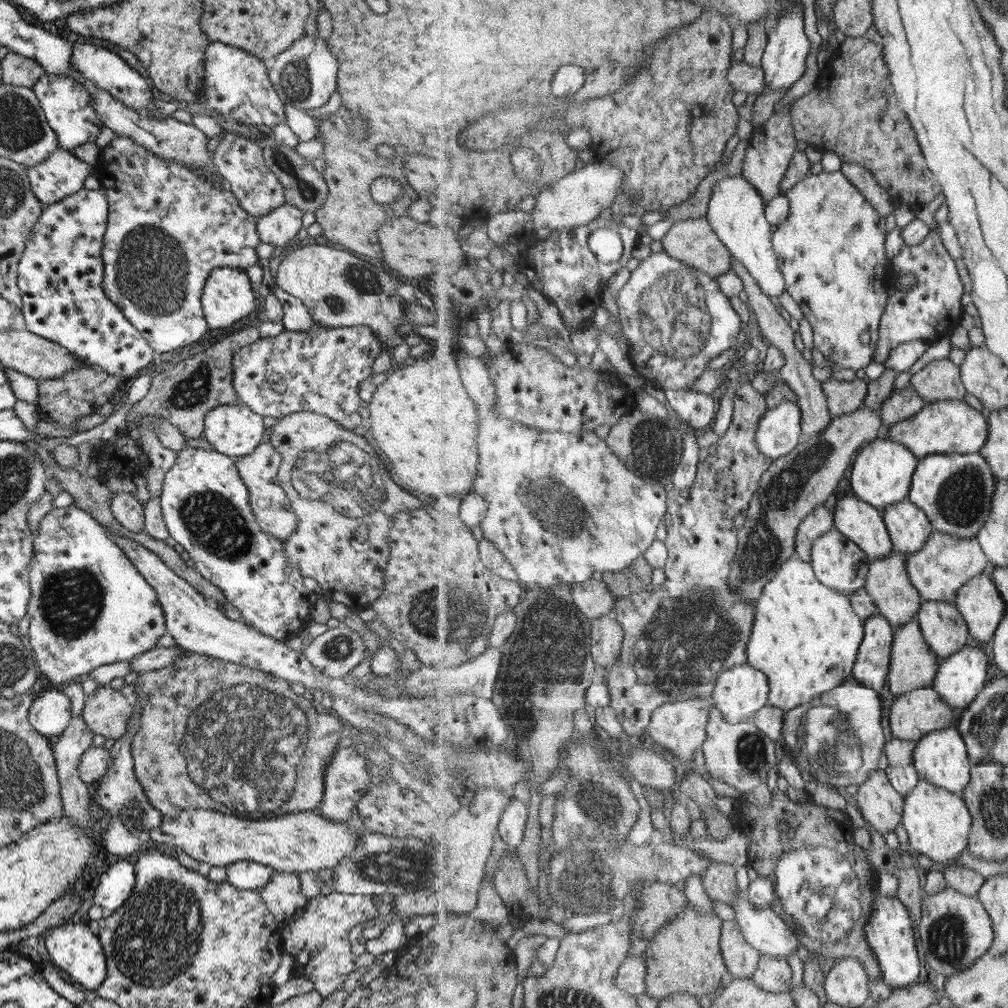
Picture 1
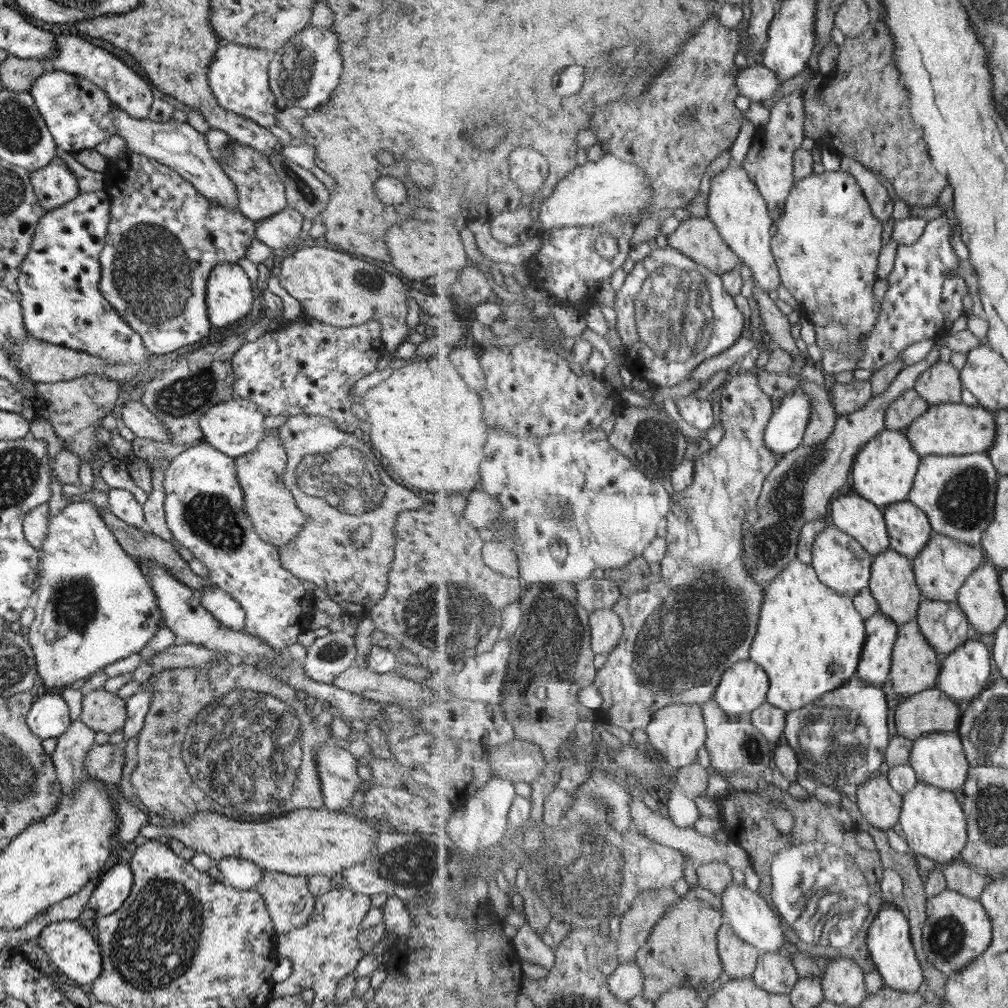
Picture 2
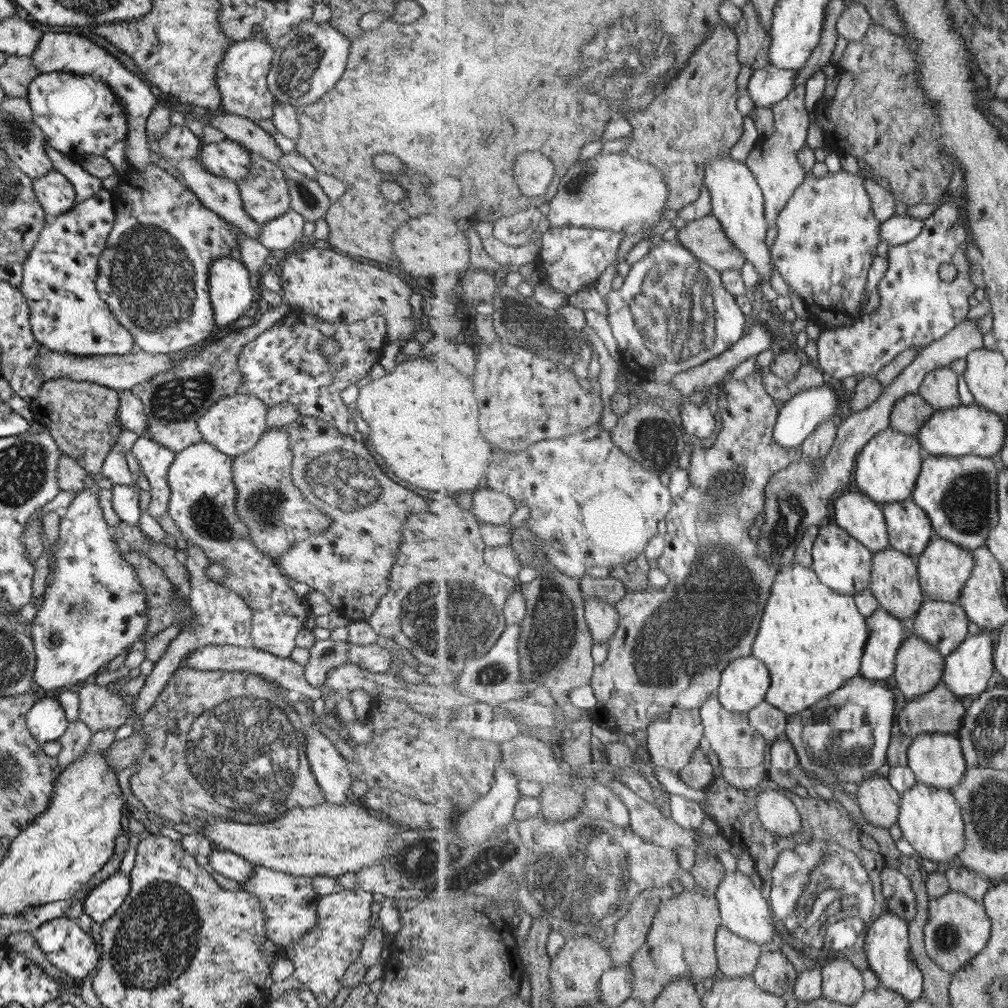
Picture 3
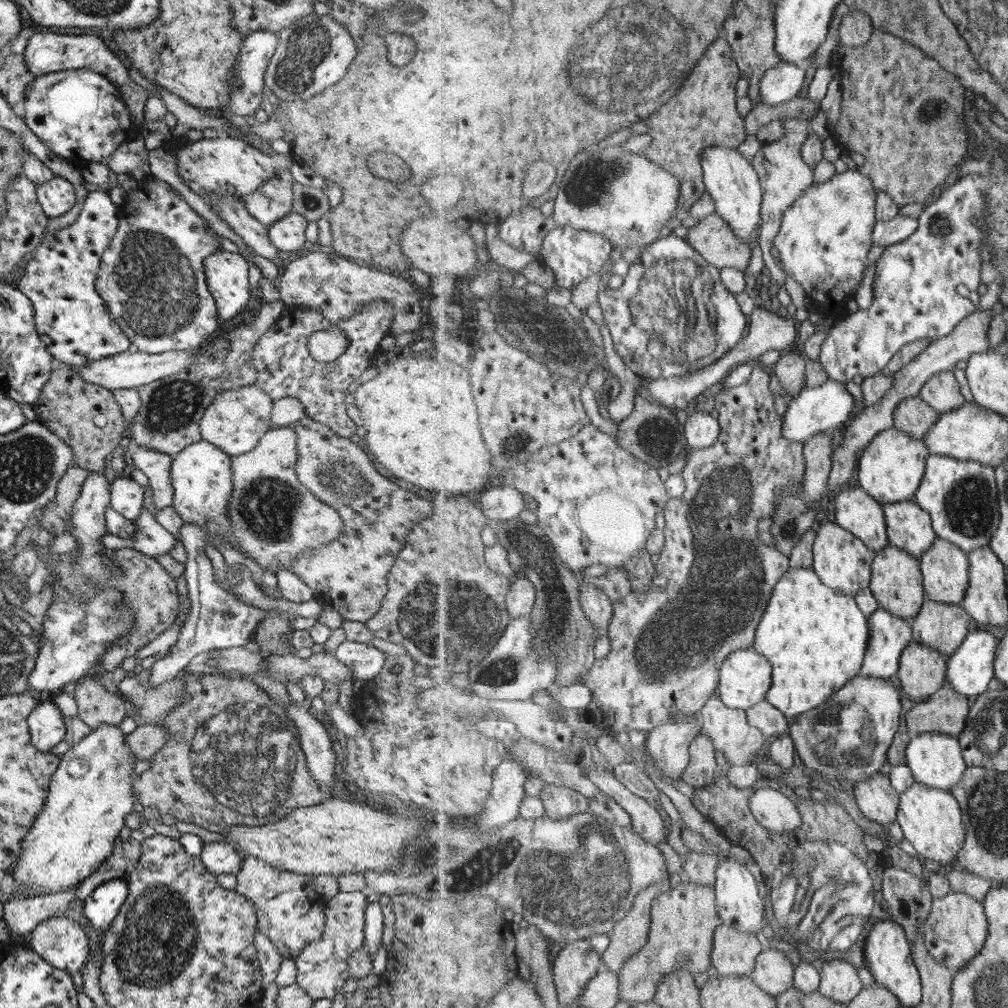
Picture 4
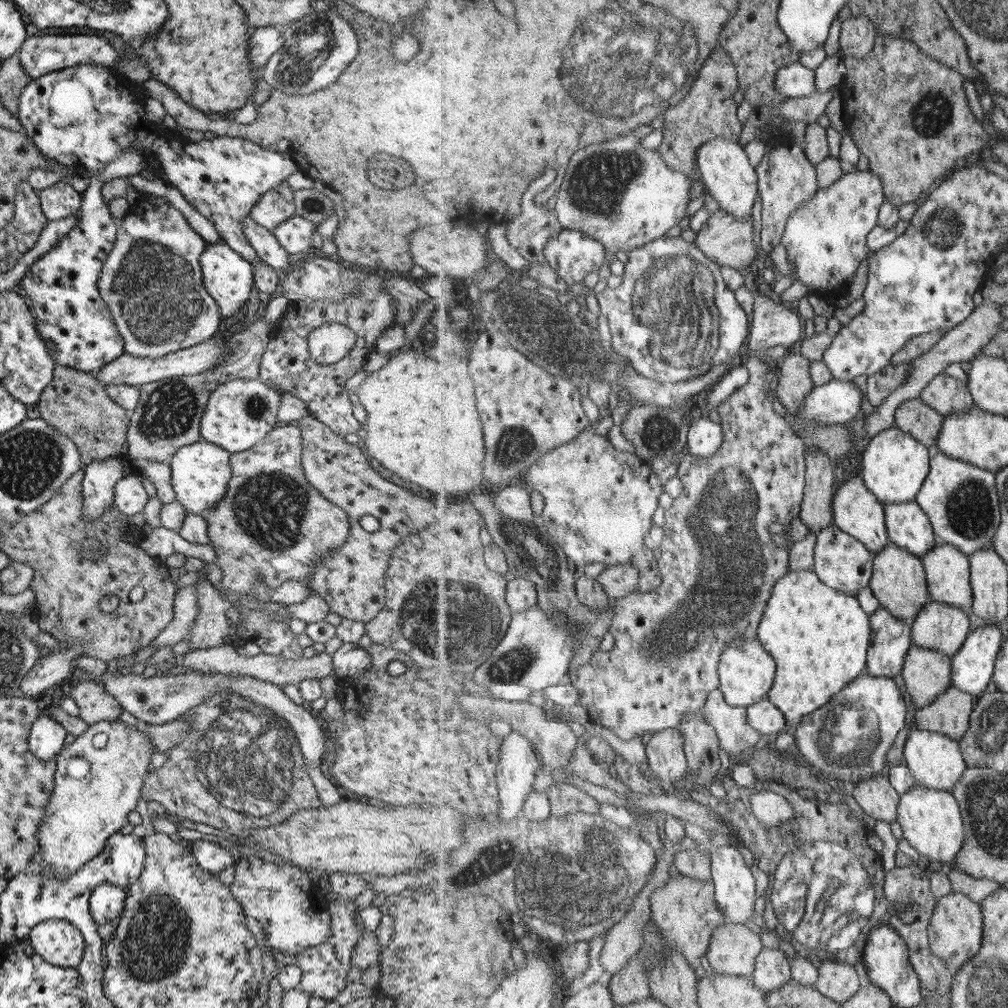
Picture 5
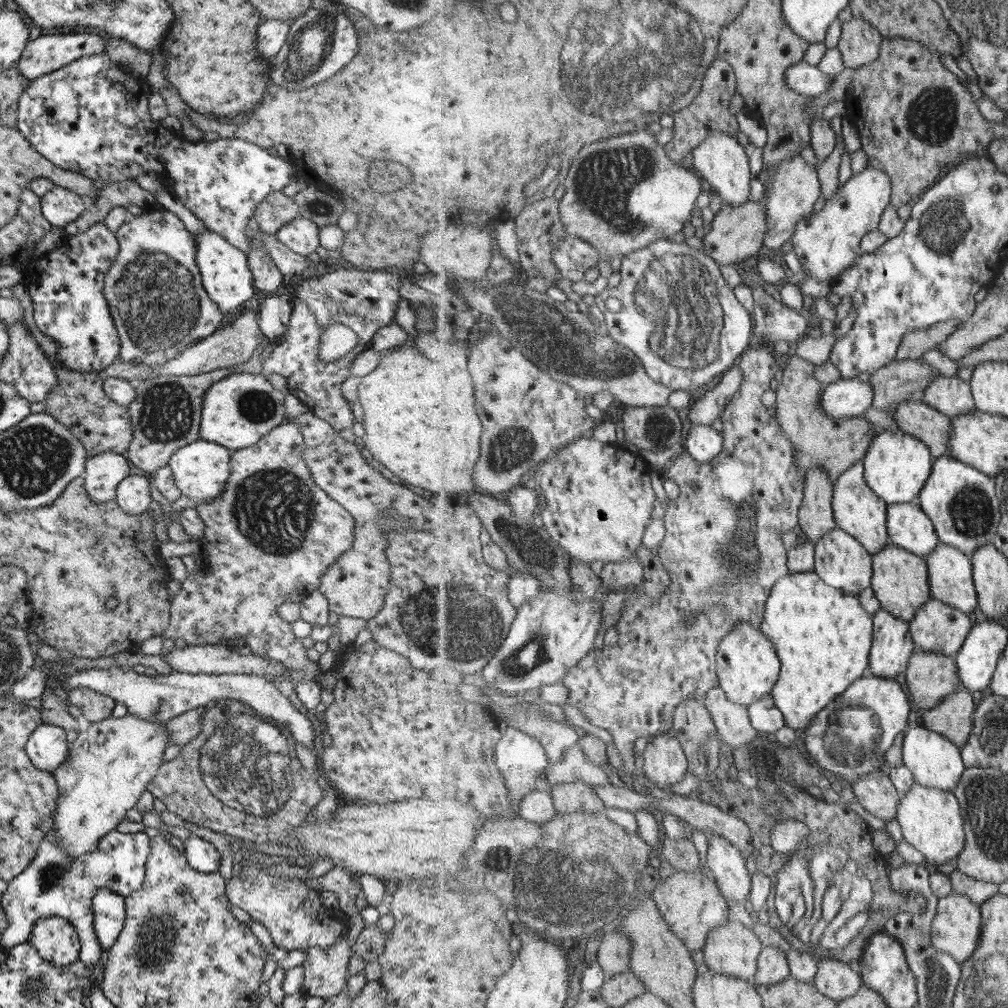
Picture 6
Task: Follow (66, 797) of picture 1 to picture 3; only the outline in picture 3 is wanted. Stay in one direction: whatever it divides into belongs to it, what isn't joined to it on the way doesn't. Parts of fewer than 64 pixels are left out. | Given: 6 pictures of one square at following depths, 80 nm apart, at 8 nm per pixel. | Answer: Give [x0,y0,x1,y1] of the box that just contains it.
[55,719,92,772]

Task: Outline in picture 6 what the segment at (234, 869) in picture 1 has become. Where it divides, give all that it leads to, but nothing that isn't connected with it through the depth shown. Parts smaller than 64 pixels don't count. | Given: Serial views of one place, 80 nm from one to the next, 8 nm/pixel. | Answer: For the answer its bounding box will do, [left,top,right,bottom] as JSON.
[183,836,221,873]

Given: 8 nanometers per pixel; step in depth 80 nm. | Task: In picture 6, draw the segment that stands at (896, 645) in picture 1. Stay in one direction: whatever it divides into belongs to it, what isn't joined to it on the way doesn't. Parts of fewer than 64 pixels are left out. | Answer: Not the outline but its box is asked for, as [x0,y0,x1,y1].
[905,650,963,710]

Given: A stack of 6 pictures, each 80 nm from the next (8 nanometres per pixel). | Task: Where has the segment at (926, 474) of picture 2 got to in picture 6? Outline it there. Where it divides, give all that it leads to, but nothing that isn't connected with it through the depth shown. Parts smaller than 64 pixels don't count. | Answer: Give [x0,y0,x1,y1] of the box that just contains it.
[917,455,1002,557]

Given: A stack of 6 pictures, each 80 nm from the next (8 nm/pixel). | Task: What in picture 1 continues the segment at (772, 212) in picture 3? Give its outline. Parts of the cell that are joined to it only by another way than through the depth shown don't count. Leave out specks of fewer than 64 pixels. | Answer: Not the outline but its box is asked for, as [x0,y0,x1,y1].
[742,100,799,202]

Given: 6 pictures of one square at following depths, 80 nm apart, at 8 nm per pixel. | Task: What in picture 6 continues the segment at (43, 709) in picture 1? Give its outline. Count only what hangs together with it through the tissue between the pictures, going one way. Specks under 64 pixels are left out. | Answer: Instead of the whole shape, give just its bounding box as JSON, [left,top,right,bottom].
[24,722,67,773]

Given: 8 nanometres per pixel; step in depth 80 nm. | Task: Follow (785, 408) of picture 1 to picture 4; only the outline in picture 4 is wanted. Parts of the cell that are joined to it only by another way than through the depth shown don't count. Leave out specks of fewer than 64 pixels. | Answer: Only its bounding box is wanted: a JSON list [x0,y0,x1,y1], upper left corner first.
[784,379,855,443]

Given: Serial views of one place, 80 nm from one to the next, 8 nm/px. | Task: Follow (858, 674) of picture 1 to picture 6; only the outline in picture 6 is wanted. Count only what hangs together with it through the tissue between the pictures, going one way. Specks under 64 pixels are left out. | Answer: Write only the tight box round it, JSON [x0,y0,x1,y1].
[870,608,918,678]

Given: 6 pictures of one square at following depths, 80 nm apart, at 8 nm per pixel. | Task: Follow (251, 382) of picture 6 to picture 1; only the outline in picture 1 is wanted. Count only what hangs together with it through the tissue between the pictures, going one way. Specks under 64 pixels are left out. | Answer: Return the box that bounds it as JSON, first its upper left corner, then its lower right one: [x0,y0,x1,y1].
[201,400,268,459]

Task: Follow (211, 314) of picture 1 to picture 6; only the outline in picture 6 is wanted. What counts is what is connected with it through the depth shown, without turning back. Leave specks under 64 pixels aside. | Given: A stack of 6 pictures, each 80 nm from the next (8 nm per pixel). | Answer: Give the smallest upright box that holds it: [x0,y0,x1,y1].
[194,229,255,316]

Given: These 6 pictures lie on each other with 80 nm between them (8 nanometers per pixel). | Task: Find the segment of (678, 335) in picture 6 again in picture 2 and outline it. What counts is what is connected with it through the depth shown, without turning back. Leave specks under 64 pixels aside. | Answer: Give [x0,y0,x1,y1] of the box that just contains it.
[614,244,747,387]

